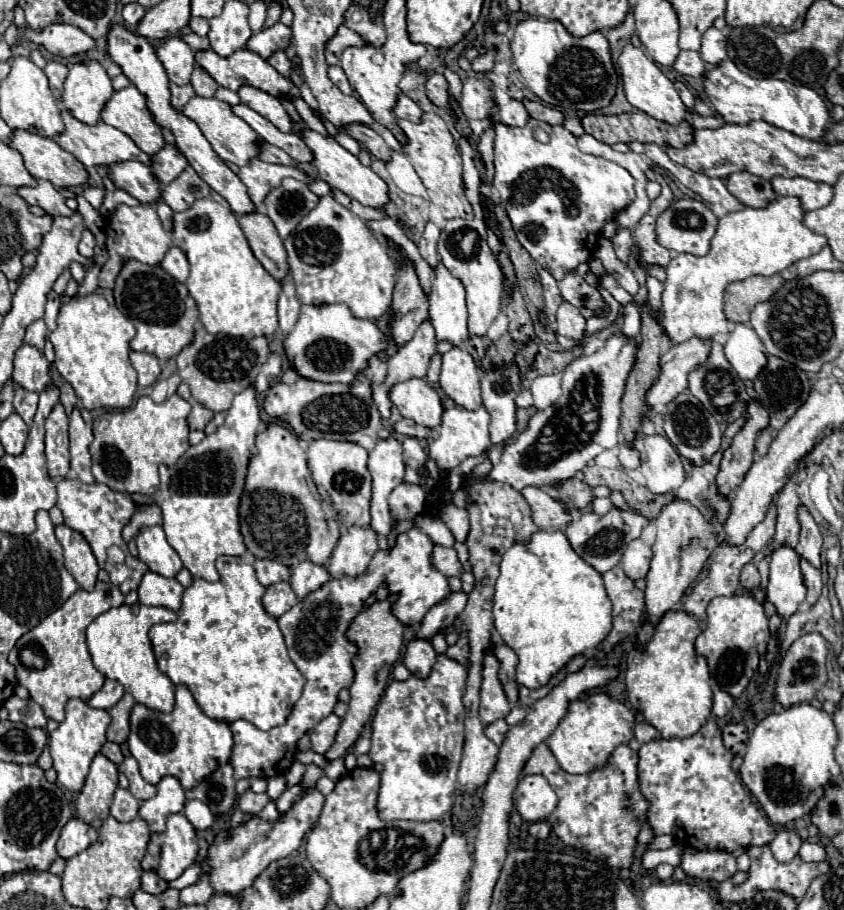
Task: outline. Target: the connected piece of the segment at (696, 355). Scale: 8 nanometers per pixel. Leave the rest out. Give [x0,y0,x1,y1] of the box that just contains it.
[645,338,709,412]

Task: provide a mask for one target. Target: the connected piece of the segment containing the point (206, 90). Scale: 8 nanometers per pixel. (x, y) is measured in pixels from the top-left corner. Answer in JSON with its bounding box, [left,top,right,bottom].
[191,68,217,98]

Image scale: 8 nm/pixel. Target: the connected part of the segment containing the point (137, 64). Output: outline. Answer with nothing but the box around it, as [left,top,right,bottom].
[107,24,255,214]

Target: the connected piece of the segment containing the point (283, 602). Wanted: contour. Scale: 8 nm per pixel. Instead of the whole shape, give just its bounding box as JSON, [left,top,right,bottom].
[263,582,297,618]

